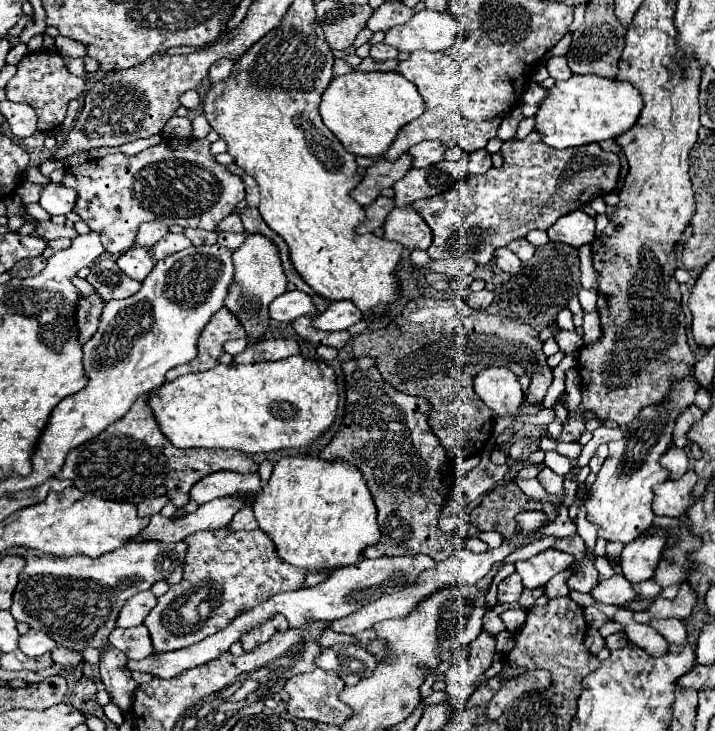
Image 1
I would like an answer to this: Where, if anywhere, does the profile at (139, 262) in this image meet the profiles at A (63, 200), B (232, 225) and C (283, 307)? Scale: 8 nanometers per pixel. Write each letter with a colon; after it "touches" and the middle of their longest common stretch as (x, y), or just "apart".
A: apart
B: apart
C: apart

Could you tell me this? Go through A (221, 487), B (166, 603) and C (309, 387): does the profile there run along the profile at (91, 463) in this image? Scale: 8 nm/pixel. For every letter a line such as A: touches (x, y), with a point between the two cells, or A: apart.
A: touches (217, 471)
B: apart
C: touches (185, 447)

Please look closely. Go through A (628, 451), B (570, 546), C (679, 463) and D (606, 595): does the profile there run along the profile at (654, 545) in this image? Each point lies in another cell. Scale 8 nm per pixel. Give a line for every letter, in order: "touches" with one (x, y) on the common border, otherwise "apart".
A: touches (637, 537)
B: apart
C: apart
D: touches (627, 579)

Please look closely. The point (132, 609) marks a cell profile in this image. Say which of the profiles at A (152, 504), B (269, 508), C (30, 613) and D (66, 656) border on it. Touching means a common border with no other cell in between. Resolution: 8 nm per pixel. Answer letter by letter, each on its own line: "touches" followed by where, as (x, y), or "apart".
A: apart
B: apart
C: touches (126, 602)
D: apart

